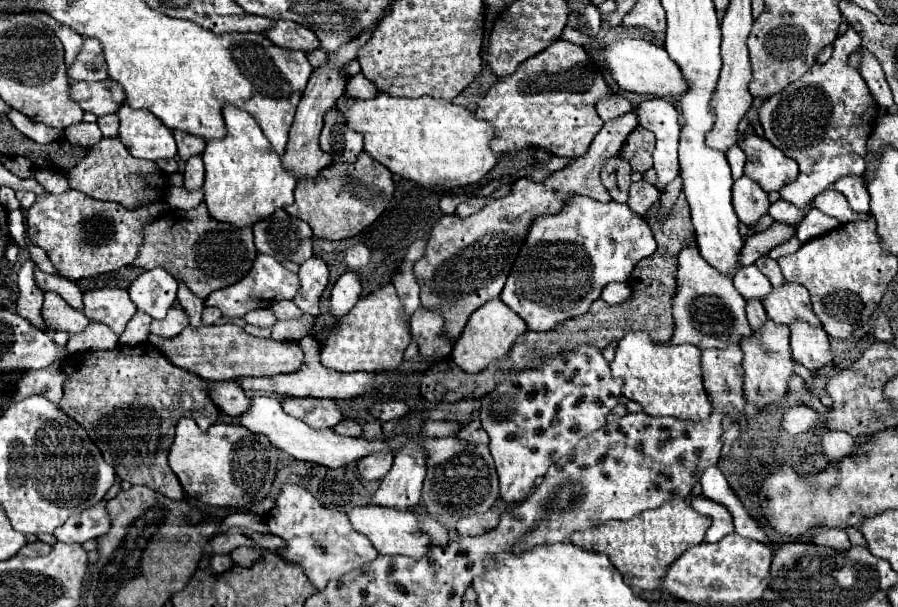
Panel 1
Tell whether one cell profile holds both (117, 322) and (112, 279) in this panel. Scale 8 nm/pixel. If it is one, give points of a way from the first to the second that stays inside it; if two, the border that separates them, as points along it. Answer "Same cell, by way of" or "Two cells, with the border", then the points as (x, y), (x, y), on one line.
Two cells, with the border (83, 293), (104, 287), (128, 289)

